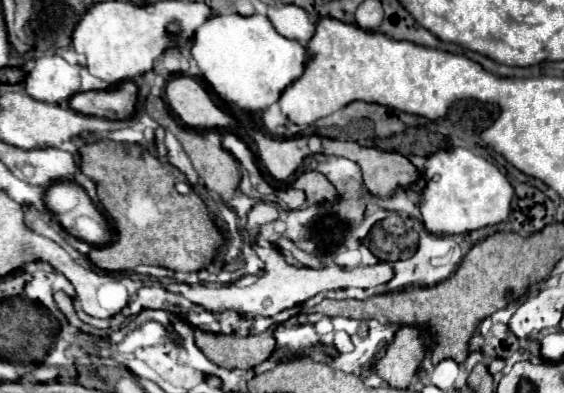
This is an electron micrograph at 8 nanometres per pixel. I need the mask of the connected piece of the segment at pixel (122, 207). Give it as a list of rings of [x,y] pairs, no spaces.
[[[108,139],[84,145],[80,155],[82,155],[82,163],[80,163],[82,173],[92,181],[96,181],[100,203],[106,215],[116,223],[114,225],[116,239],[106,247],[98,247],[98,249],[94,247],[90,251],[90,259],[100,269],[134,271],[138,265],[156,265],[156,267],[168,267],[172,271],[200,271],[210,267],[216,251],[224,243],[224,233],[210,217],[208,207],[194,191],[190,191],[188,195],[180,195],[176,191],[176,183],[178,179],[182,179],[182,173],[176,167],[158,161],[158,157],[154,157],[140,145],[114,143]]]

